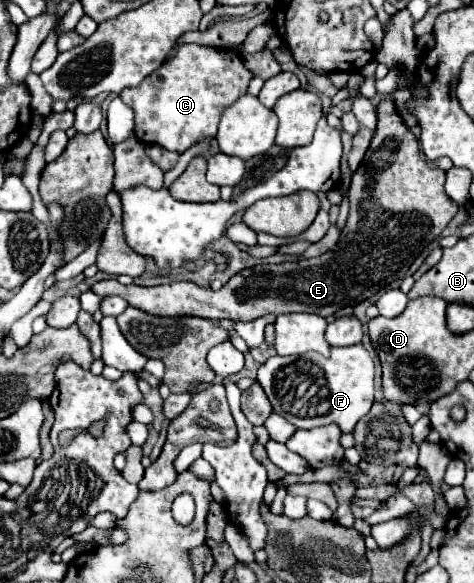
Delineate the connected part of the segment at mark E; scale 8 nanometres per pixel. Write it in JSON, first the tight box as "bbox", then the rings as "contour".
{"bbox":[91,99,457,321],"contour":[[[383,99],[377,105],[377,131],[365,161],[355,171],[347,197],[349,217],[337,247],[321,257],[281,265],[255,265],[233,275],[219,291],[199,287],[191,281],[177,281],[159,287],[121,285],[115,279],[99,281],[91,289],[101,295],[119,295],[129,305],[159,317],[195,315],[205,319],[255,321],[263,315],[315,313],[333,315],[337,309],[357,305],[369,295],[377,295],[393,281],[401,281],[417,255],[441,235],[455,217],[457,205],[445,193],[445,171],[429,167],[421,159],[419,141],[397,113],[395,101]]]}

